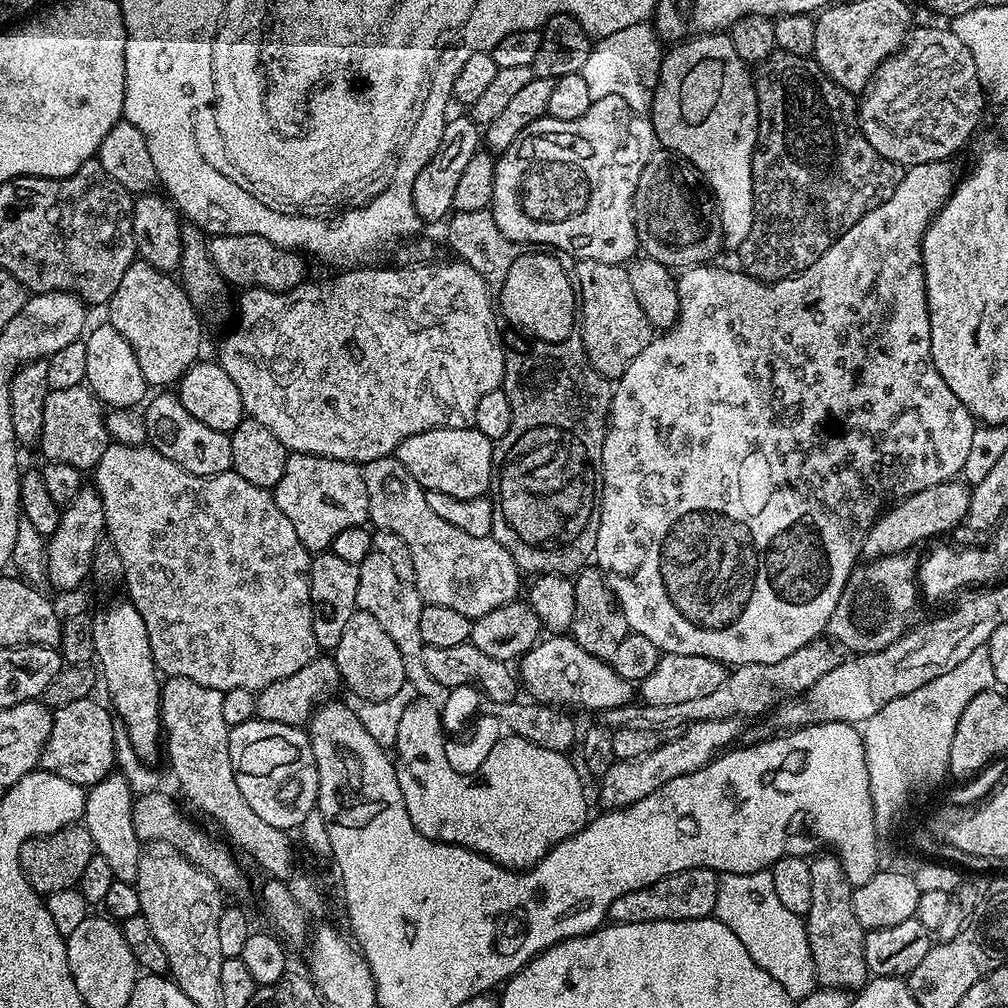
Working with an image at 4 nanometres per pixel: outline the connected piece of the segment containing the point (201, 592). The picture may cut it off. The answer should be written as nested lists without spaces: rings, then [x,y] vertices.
[[[109,443],[106,454],[102,454],[95,466],[94,475],[94,487],[102,498],[104,527],[114,546],[118,546],[118,558],[122,558],[123,587],[128,588],[127,599],[132,601],[138,614],[142,614],[142,622],[146,622],[146,634],[150,634],[152,657],[157,669],[165,677],[190,678],[190,682],[199,682],[201,686],[210,686],[222,693],[235,688],[245,688],[257,693],[261,688],[270,686],[270,682],[278,682],[278,678],[290,678],[290,674],[302,670],[302,666],[306,666],[316,657],[318,649],[314,638],[308,581],[308,568],[312,564],[312,556],[308,548],[302,546],[302,542],[298,542],[298,533],[290,523],[290,518],[282,514],[275,495],[269,489],[254,486],[231,470],[213,476],[195,476],[182,470],[178,462],[170,462],[170,458],[166,458],[147,443]]]

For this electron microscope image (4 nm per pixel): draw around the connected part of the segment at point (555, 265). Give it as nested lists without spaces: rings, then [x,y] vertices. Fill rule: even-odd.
[[[528,250],[514,258],[498,289],[501,315],[533,339],[552,344],[568,339],[576,328],[578,296],[575,285],[560,264],[559,257],[544,250]]]

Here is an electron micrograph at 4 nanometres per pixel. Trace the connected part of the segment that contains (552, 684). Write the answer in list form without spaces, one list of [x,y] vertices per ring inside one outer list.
[[[552,634],[541,639],[521,656],[518,660],[518,666],[520,666],[520,672],[518,668],[518,680],[523,691],[525,688],[532,695],[529,697],[538,704],[557,704],[560,706],[568,706],[564,704],[581,704],[582,707],[593,708],[596,714],[600,714],[603,713],[605,708],[622,708],[633,703],[634,700],[633,681],[619,676],[612,669],[609,661],[594,658],[594,654],[586,654],[586,650],[582,650],[582,646],[578,646],[578,642],[568,634]]]

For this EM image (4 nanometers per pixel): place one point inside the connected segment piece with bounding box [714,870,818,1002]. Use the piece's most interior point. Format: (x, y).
(777, 940)

